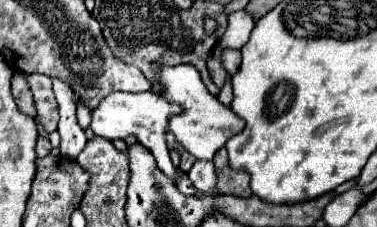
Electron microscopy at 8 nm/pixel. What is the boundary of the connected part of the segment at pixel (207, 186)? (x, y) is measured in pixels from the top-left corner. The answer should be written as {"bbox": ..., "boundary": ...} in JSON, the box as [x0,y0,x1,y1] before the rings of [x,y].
{"bbox":[188,159,218,195],"boundary":[[[196,159],[192,169],[188,171],[188,177],[190,181],[194,183],[194,187],[206,195],[218,195],[216,193],[216,175],[214,175],[214,165],[212,161],[202,161],[202,159]]]}

